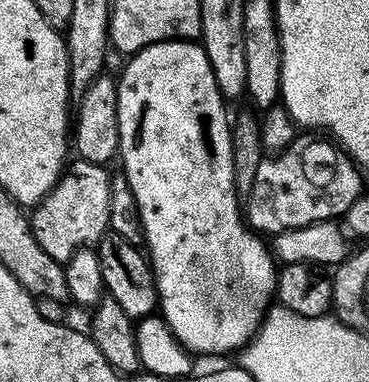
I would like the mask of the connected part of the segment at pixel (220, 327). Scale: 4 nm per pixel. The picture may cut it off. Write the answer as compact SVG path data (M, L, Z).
M165 40L159 44L153 44L147 48L141 48L140 51L133 53L129 57L130 60L126 64L126 69L122 72L122 77L119 75L117 77L116 83L118 85L118 125L120 126L120 142L118 147L120 149L120 161L122 160L122 165L120 165L121 171L125 173L127 178L128 186L131 187L131 192L135 196L135 202L138 204L138 216L141 220L142 234L144 237L145 247L148 249L148 263L154 273L154 284L158 287L158 308L160 309L160 315L163 320L165 320L166 325L172 330L172 334L180 341L183 348L191 354L197 354L199 352L202 356L218 356L221 352L234 352L237 353L239 350L245 349L246 345L254 339L255 334L258 332L258 327L262 325L263 320L266 319L266 314L268 309L271 307L272 301L276 296L276 289L278 287L278 273L279 269L274 268L276 265L275 257L272 255L271 249L268 247L259 233L251 230L245 219L243 209L240 207L240 201L237 196L237 188L234 185L233 178L233 142L231 140L231 121L228 119L226 121L226 108L224 105L224 97L222 92L217 88L216 78L213 76L212 66L209 65L209 60L205 56L205 50L202 48L201 43L191 42L188 40Z

